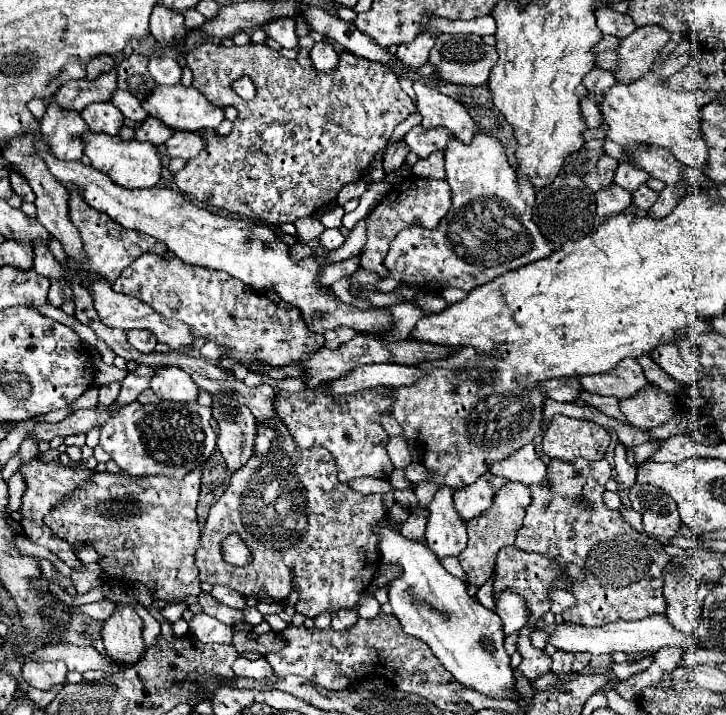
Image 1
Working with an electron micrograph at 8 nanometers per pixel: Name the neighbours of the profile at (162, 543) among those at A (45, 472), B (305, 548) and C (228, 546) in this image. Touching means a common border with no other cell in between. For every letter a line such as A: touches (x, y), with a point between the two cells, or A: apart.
A: touches (55, 505)
B: touches (194, 555)
C: apart

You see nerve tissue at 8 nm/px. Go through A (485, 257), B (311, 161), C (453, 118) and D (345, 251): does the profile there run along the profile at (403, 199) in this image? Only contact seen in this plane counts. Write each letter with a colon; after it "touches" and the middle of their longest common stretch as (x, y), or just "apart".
A: touches (419, 225)
B: apart
C: apart
D: touches (365, 235)

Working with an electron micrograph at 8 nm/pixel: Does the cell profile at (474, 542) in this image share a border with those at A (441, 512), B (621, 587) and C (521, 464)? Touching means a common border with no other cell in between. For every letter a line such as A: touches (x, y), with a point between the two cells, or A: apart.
A: touches (466, 541)
B: touches (524, 515)
C: touches (519, 482)

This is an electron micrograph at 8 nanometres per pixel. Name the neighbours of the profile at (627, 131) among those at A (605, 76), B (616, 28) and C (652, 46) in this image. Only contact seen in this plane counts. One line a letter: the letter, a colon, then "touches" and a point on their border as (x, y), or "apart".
A: touches (609, 88)
B: apart
C: touches (633, 81)

